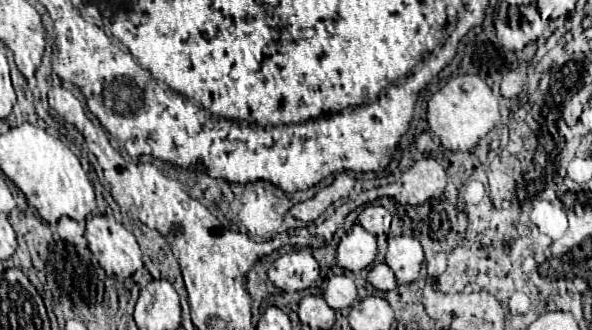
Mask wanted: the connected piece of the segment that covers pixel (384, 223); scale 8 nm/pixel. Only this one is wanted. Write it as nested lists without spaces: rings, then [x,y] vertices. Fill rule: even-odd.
[[[366,205],[360,215],[358,215],[358,221],[360,225],[374,233],[378,237],[378,247],[380,247],[380,259],[386,251],[386,241],[388,241],[388,235],[390,235],[390,211],[384,209],[382,205]]]

